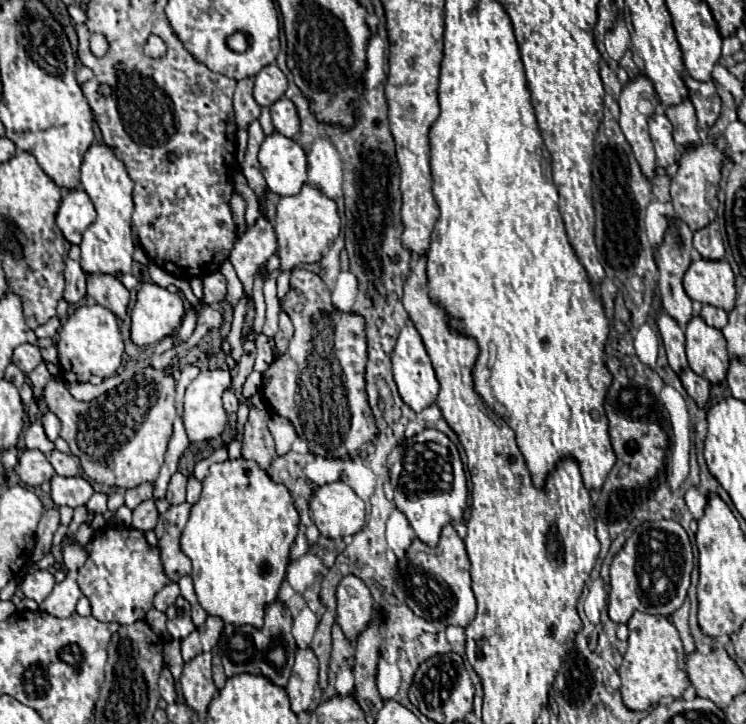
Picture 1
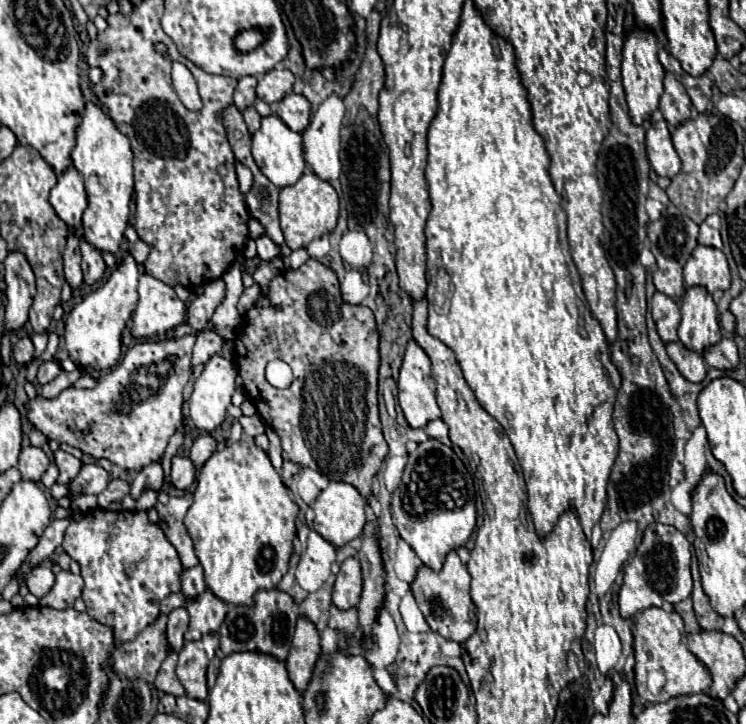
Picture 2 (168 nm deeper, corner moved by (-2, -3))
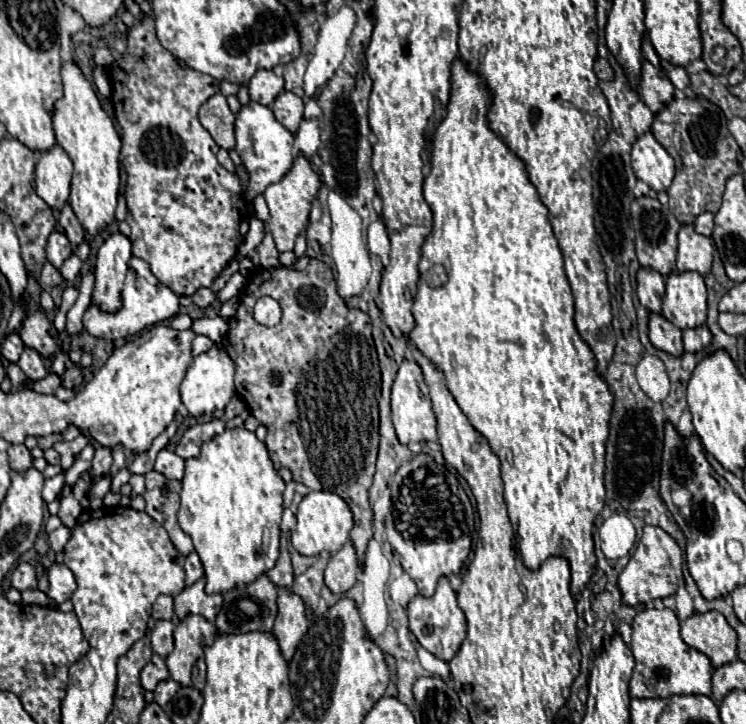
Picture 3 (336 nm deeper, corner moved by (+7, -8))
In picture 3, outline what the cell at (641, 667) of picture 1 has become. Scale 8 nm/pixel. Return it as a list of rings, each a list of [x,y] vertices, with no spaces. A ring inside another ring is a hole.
[[[645,608],[633,618],[631,654],[635,658],[629,692],[635,698],[669,698],[675,694],[711,696],[711,662],[705,654],[687,646],[679,636],[679,620],[669,608]]]

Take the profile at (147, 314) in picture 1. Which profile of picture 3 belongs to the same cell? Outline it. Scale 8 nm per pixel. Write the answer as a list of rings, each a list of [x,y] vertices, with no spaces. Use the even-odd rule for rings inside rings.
[[[133,256],[129,260],[129,272],[123,288],[123,308],[117,314],[103,314],[103,312],[97,314],[97,308],[89,306],[83,314],[83,326],[91,336],[99,336],[105,340],[119,340],[133,336],[163,320],[169,320],[177,316],[177,312],[179,312],[179,298],[151,274],[147,262]]]

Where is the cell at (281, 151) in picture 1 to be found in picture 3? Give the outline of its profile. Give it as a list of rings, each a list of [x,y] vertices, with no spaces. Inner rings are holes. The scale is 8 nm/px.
[[[253,100],[241,108],[241,112],[235,116],[235,152],[241,156],[243,166],[249,172],[249,186],[247,186],[247,196],[253,198],[255,194],[263,194],[269,184],[279,182],[293,166],[293,134],[283,128],[273,112],[267,106],[255,104]]]

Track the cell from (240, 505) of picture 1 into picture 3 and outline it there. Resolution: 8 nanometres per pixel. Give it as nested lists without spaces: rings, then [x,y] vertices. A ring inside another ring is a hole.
[[[243,426],[241,428],[233,428],[233,430],[225,430],[223,434],[215,436],[211,442],[203,444],[201,456],[197,460],[185,460],[185,476],[183,476],[183,490],[181,490],[181,508],[177,512],[177,518],[179,518],[181,530],[191,536],[195,552],[199,554],[201,564],[205,568],[205,580],[207,580],[205,592],[207,594],[225,594],[225,592],[229,592],[233,588],[245,588],[251,582],[255,582],[261,574],[267,574],[275,566],[275,562],[279,558],[279,524],[281,524],[281,514],[283,514],[283,498],[281,498],[283,490],[285,490],[285,482],[275,472],[275,468],[273,468],[273,464],[271,464],[271,460],[267,456],[265,444],[259,442],[255,438],[255,434],[249,432],[249,430],[245,430]]]

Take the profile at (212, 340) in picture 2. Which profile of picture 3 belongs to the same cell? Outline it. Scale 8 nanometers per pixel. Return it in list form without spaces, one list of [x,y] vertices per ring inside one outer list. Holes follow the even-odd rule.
[[[197,336],[197,338],[193,340],[193,358],[199,356],[199,354],[203,354],[203,352],[207,352],[207,350],[211,350],[211,348],[213,348],[213,340],[211,340],[211,338],[207,338],[207,336]]]

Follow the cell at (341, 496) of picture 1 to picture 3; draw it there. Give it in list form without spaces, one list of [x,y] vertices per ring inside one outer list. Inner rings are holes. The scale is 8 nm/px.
[[[309,492],[297,510],[297,526],[291,532],[291,542],[297,552],[303,556],[319,556],[323,550],[325,552],[337,552],[347,540],[349,532],[353,528],[353,514],[347,506],[347,502],[335,494],[335,492]]]

